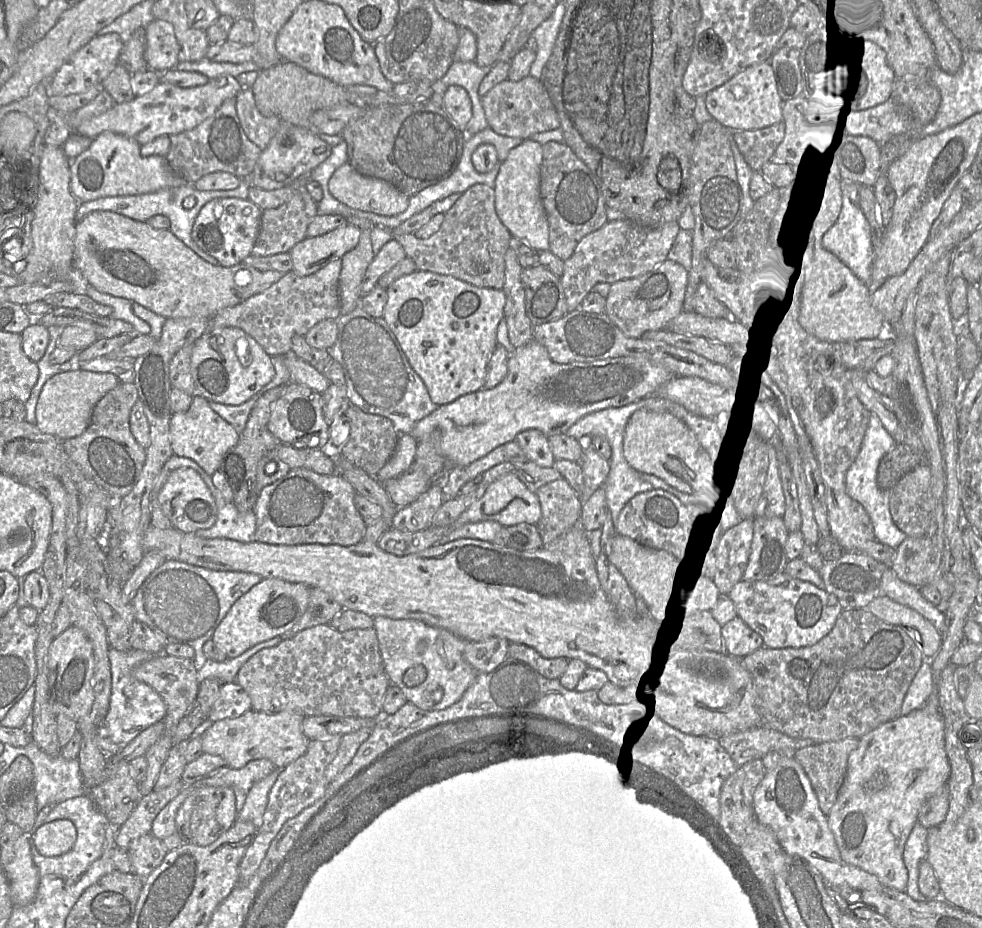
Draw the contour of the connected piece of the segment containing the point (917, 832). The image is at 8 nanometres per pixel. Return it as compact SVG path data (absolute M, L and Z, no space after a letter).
M916 822L903 850L903 862L908 871L908 882L905 892L916 901L925 901L927 899L918 887L919 863L927 855L927 833L928 830L919 822Z

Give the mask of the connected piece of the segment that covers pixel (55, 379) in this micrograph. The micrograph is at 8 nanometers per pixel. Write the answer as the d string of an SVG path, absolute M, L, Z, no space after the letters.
M70 370L55 374L44 384L39 395L35 425L42 433L63 441L77 437L88 427L97 402L119 383L118 377L109 372Z

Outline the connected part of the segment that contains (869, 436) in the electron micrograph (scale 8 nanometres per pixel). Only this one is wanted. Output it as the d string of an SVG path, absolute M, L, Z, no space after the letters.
M870 413L869 423L865 431L859 453L849 467L845 476L845 488L847 494L859 502L866 510L873 526L875 539L892 548L897 548L907 537L893 522L889 510L890 491L878 487L877 469L882 457L889 452L896 442L884 428L881 420L875 413Z

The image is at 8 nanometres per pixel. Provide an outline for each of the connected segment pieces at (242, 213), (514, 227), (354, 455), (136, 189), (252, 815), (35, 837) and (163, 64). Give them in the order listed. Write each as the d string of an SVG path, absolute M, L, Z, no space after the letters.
M213 199L206 203L197 215L191 237L203 251L216 258L221 266L237 265L252 254L260 230L262 211L249 199Z
M525 139L512 148L500 163L494 185L496 213L512 237L525 241L536 251L549 250L549 228L540 196L542 145Z
M350 404L345 415L350 422L350 435L347 442L337 452L368 475L376 477L395 452L400 435L389 418L363 412L353 404Z
M114 132L96 136L88 149L71 160L70 188L73 195L79 202L87 202L108 196L146 194L189 183L171 170L165 157L141 156L140 147L135 139Z
M275 768L269 775L256 782L249 790L237 820L251 821L258 829L268 802L268 794L283 768Z
M57 819L38 827L30 838L41 855L55 857L72 849L77 839L77 829L69 819Z
M153 19L145 28L147 67L157 73L174 69L179 63L179 44L171 23Z

